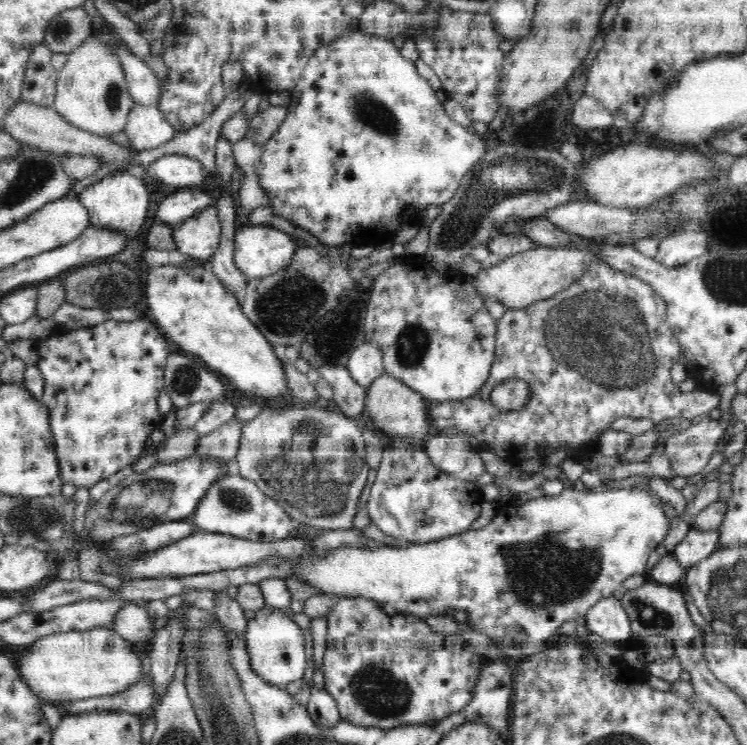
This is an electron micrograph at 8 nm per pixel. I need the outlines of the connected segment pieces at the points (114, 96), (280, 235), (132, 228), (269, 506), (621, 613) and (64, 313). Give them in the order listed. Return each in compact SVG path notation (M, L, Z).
M93 37L69 52L66 63L57 71L56 95L51 108L79 129L99 135L122 132L134 104L118 55Z
M248 224L236 231L233 259L235 265L248 279L269 277L291 264L294 251L298 247L296 239L288 233L280 232L271 226Z
M110 172L81 191L80 203L91 214L90 223L103 230L122 231L129 240L133 240L136 233L146 221L150 192L143 179L138 179L128 172Z
M235 471L214 482L202 498L191 520L207 533L227 534L233 537L272 542L290 537L296 521L286 513L267 492L253 480L244 479Z
M613 596L592 605L585 620L589 632L598 634L608 643L625 642L633 636L629 615Z
M62 303L56 310L52 320L68 329L78 330L91 327L108 320L108 311L100 308L82 308L70 303Z

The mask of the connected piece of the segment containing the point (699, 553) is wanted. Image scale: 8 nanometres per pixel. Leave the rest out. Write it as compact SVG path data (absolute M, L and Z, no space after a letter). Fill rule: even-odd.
M693 526L686 533L684 540L675 546L673 553L682 564L683 570L688 572L696 562L704 560L703 558L716 550L718 538L720 538L719 528L702 531Z

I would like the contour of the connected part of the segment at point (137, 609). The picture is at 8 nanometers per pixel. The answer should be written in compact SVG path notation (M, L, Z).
M124 601L123 607L116 613L116 618L113 618L113 629L127 641L130 641L138 654L150 654L156 628L144 607L137 606L132 601Z

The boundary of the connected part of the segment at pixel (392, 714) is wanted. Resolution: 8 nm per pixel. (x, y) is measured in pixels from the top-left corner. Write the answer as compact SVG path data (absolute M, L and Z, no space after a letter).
M342 598L334 604L329 613L328 632L326 638L326 650L323 657L323 673L325 680L325 689L330 691L330 695L337 702L337 708L342 719L350 721L356 725L365 727L374 727L375 729L393 729L397 726L408 725L430 725L435 724L441 719L447 718L450 714L461 712L472 700L472 690L480 678L480 670L490 663L490 658L482 654L474 654L464 647L464 639L460 633L444 634L434 632L425 621L416 619L412 613L400 613L394 616L388 616L384 613L384 609L372 601L372 599L358 598Z

